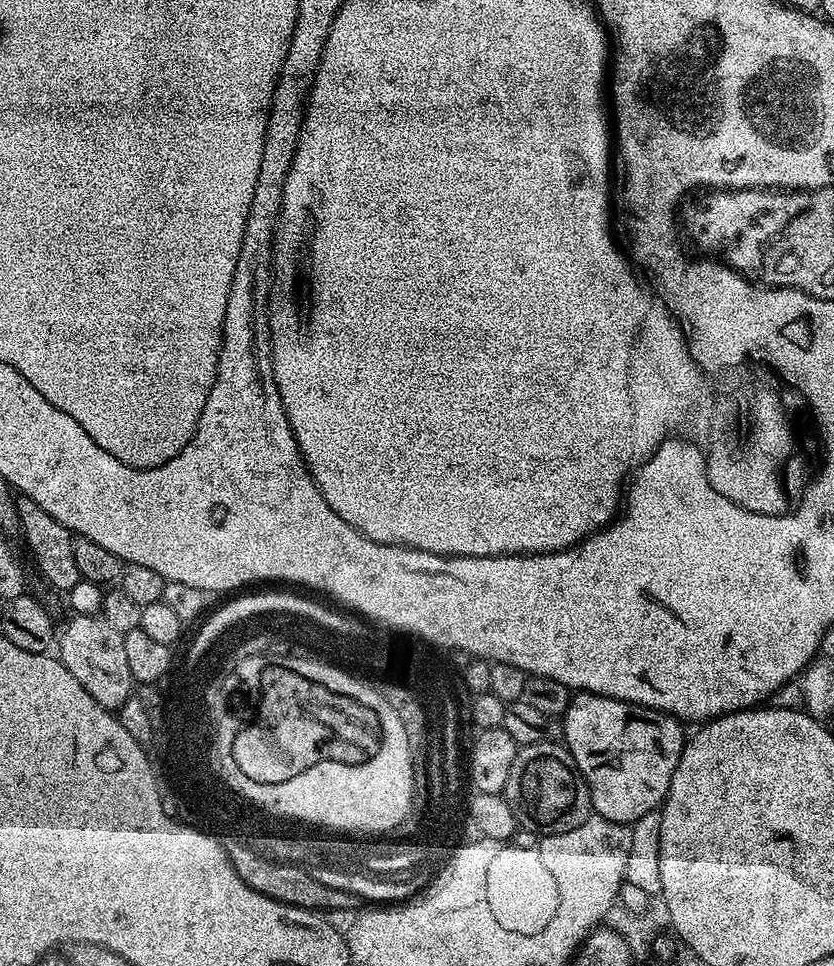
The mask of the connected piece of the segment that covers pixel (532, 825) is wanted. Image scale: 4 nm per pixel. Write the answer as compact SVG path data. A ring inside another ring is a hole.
M563 743L525 744L517 747L510 778L506 778L502 796L507 801L515 823L525 833L553 836L582 826L593 815L588 784L582 778L574 758Z

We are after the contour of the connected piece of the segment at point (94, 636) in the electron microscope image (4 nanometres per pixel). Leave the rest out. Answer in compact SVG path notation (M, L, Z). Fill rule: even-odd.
M73 615L71 621L59 631L56 640L58 658L63 662L82 688L90 690L90 684L118 684L124 674L124 684L129 694L133 693L134 681L127 665L127 653L124 635L106 623L102 616ZM59 650L59 651L58 651ZM114 672L120 674L114 678ZM112 674L112 676L110 676Z

